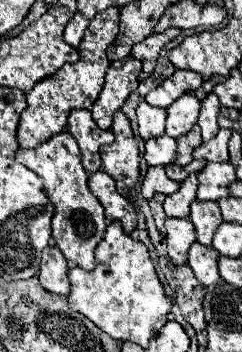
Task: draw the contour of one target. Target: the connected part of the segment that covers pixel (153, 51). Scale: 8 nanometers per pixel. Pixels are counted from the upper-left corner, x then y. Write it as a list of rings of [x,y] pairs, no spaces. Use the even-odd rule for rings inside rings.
[[[166,29],[164,33],[152,33],[148,35],[144,41],[136,43],[132,49],[132,57],[136,57],[138,61],[142,61],[142,73],[140,79],[146,79],[152,75],[154,67],[156,67],[156,59],[162,51],[162,47],[166,43],[170,43],[174,37],[180,35],[180,29]]]

